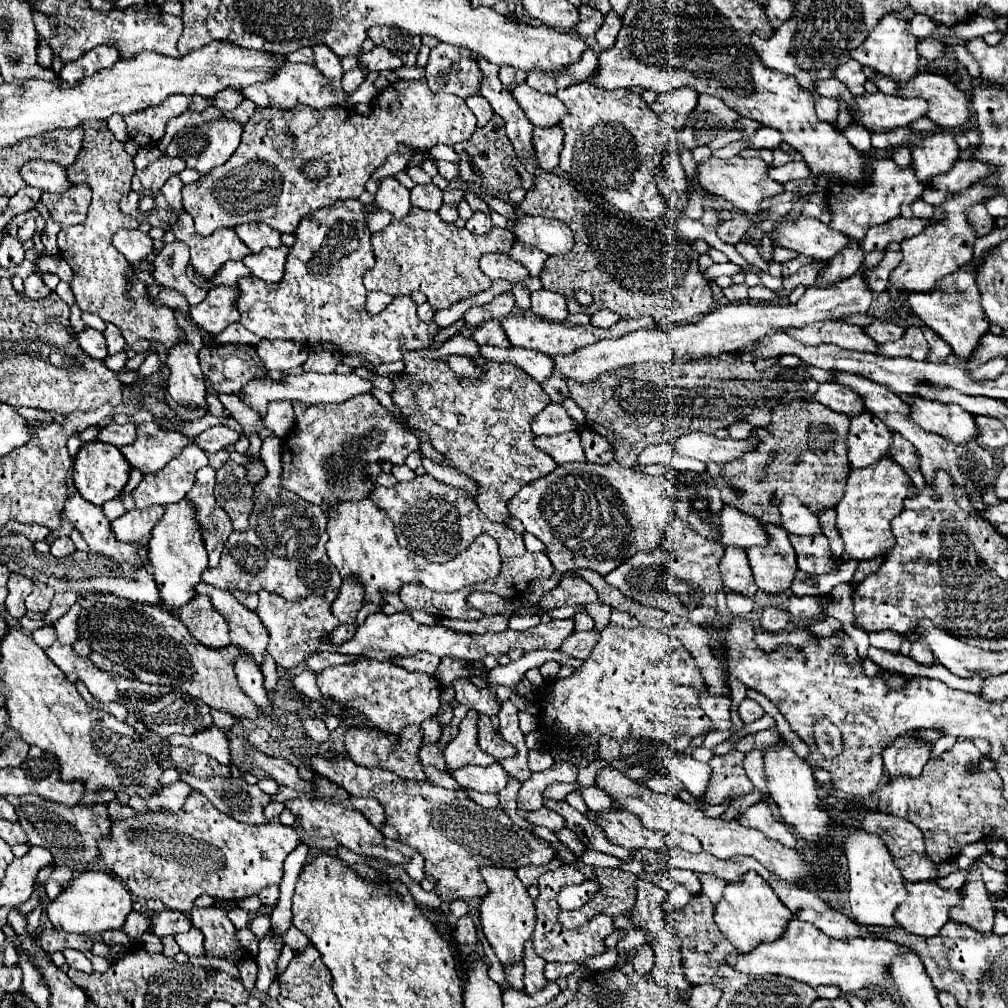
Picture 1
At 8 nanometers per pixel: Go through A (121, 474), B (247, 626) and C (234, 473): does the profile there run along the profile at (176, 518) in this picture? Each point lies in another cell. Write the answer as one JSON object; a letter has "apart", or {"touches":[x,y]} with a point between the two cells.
{"A":"apart","B":{"touches":[194,587]},"C":"apart"}

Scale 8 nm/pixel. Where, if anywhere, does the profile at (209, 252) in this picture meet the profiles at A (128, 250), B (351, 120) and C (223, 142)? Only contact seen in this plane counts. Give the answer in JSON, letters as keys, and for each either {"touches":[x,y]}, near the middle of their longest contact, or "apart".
{"A":"apart","B":{"touches":[197,230]},"C":"apart"}

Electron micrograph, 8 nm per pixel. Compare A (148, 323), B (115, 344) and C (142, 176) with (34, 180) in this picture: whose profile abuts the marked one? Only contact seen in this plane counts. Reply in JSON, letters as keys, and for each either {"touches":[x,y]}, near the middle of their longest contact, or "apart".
{"A":{"touches":[67,177]},"B":"apart","C":"apart"}

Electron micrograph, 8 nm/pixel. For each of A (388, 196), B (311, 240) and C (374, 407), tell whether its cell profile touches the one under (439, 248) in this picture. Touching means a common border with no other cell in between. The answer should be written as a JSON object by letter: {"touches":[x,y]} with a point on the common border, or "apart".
{"A":{"touches":[404,217]},"B":{"touches":[369,268]},"C":"apart"}

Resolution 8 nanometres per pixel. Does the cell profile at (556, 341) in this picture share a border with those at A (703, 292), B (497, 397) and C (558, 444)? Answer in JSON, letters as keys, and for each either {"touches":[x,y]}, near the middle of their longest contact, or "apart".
{"A":{"touches":[643,316]},"B":"apart","C":"apart"}

